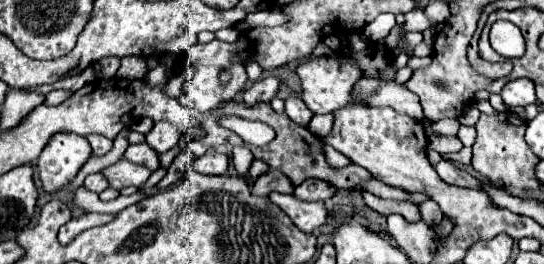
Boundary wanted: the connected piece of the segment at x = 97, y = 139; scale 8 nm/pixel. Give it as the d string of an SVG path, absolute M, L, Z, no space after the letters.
M89 134L87 140L89 140L89 144L91 144L93 156L103 156L103 154L107 154L107 152L111 150L111 146L113 146L113 140L109 140L109 138L101 136L101 134Z

